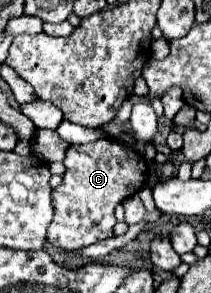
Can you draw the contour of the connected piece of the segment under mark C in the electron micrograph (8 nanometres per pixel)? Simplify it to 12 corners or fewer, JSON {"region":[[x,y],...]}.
{"region":[[70,145],[46,241],[114,235],[114,209],[148,163],[132,145]]}

